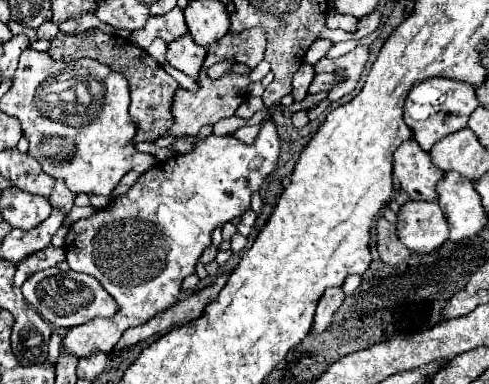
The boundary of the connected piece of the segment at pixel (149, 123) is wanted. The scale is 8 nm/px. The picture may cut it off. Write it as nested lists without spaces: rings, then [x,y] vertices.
[[[87,29],[77,35],[67,35],[59,31],[57,37],[51,39],[51,47],[47,49],[47,53],[55,61],[75,61],[81,57],[89,57],[99,63],[111,65],[113,71],[123,71],[131,89],[131,117],[135,123],[139,123],[139,131],[135,137],[137,143],[145,139],[159,139],[159,131],[163,131],[163,127],[171,123],[171,103],[179,85],[171,75],[163,71],[163,67],[153,57],[149,57],[141,47],[135,47],[129,39],[107,35],[101,29]]]

